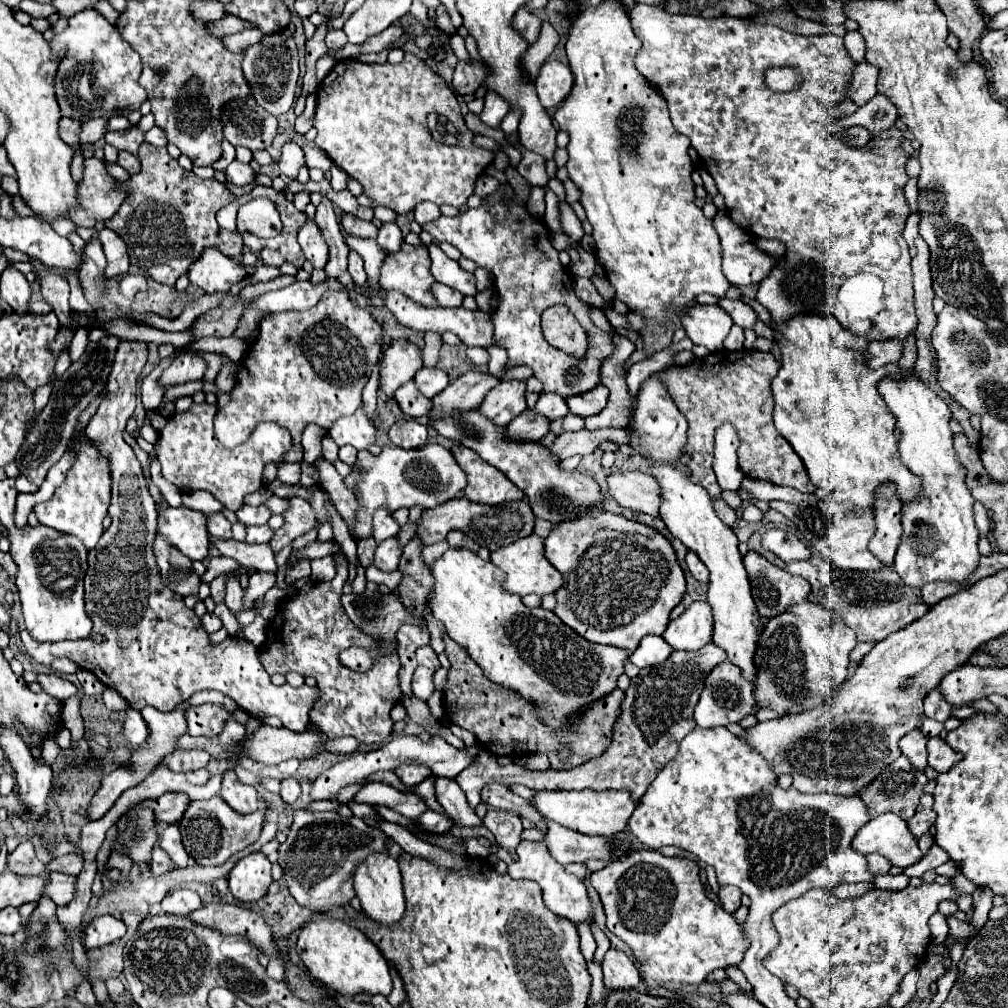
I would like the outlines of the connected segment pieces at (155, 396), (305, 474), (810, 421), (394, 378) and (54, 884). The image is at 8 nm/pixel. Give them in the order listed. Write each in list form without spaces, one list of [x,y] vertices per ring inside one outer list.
[[[170,355],[166,359],[160,359],[160,363],[156,365],[156,369],[142,379],[142,385],[140,385],[140,395],[142,395],[142,403],[146,409],[158,409],[162,399],[164,399],[164,393],[166,393],[166,385],[160,385],[160,377],[164,373],[164,369],[170,367],[170,363],[174,361],[174,357],[178,355]]]
[[[304,461],[300,464],[302,471],[300,483],[306,487],[317,485],[319,483],[319,475],[316,467],[314,467],[314,464],[304,463]]]
[[[794,317],[784,325],[778,325],[784,339],[780,341],[782,369],[772,381],[774,393],[774,425],[780,435],[794,447],[794,451],[804,461],[810,481],[816,485],[816,495],[822,501],[846,501],[852,503],[848,513],[874,513],[876,491],[884,483],[896,485],[896,495],[902,503],[912,501],[922,489],[920,477],[910,473],[898,457],[898,437],[896,419],[886,409],[876,383],[882,375],[898,373],[898,365],[890,363],[878,371],[864,365],[862,351],[868,341],[846,331],[836,317]]]
[[[406,339],[392,341],[380,363],[380,387],[386,395],[392,395],[400,385],[410,381],[418,369],[422,369],[422,351],[418,345]]]
[[[50,873],[48,883],[42,889],[42,897],[50,897],[56,905],[66,905],[74,899],[74,889],[76,889],[76,877],[74,875]]]

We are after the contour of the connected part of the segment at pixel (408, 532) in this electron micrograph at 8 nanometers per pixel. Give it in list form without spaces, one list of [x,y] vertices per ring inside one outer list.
[[[410,521],[400,528],[401,531],[398,533],[398,542],[401,549],[403,549],[408,543],[409,539],[414,536],[416,529],[417,524],[411,523]]]

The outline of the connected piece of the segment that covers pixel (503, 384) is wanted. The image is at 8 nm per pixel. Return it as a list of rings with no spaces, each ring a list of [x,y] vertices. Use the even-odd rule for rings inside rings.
[[[500,381],[490,389],[480,405],[480,413],[494,421],[498,427],[506,427],[514,417],[526,411],[526,383],[524,381]]]

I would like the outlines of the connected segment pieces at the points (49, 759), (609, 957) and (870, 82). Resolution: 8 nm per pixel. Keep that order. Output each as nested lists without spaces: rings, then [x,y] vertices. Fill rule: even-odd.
[[[49,737],[43,741],[41,756],[47,765],[51,766],[55,762],[59,751],[60,747],[55,742],[54,737]]]
[[[608,949],[602,963],[602,971],[604,971],[606,989],[628,989],[640,985],[638,969],[624,951]]]
[[[858,63],[854,69],[854,77],[848,89],[848,97],[860,107],[868,103],[876,95],[876,81],[878,81],[878,69],[870,63]]]

